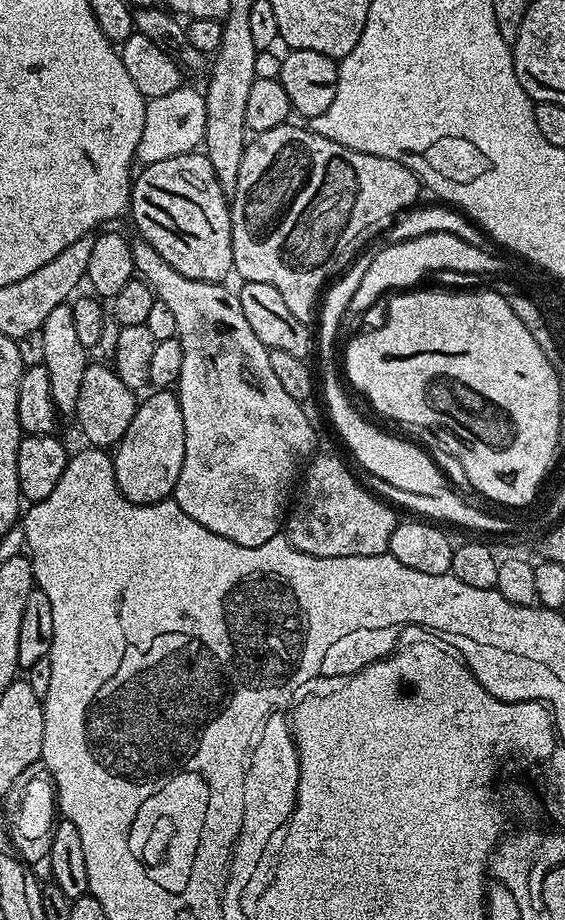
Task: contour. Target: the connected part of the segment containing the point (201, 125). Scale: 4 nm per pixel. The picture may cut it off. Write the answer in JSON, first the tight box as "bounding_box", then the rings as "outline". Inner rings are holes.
{"bounding_box":[136,86,206,164],"outline":[[[187,86],[149,99],[146,102],[146,121],[143,122],[142,138],[136,147],[136,157],[139,163],[153,164],[178,157],[182,153],[195,151],[204,141],[206,106],[201,91],[194,91]]]}

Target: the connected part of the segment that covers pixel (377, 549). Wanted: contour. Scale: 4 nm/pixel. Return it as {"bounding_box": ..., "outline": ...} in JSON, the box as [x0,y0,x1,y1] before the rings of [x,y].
{"bounding_box":[287,456,398,558],"outline":[[[319,456],[307,465],[302,487],[287,513],[288,541],[302,550],[302,554],[318,558],[385,555],[390,534],[394,534],[398,523],[395,510],[383,504],[374,493],[367,492],[338,457]]]}

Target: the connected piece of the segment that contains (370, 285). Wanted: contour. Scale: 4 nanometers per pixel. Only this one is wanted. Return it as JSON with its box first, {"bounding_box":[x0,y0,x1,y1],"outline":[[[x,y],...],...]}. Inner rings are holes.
{"bounding_box":[343,233,505,325],"outline":[[[428,233],[414,239],[386,244],[382,250],[371,255],[372,260],[368,265],[368,270],[344,312],[343,325],[361,316],[371,300],[375,299],[380,291],[384,291],[384,288],[411,283],[420,276],[421,272],[426,272],[429,268],[450,267],[460,269],[460,271],[469,271],[475,276],[487,276],[486,274],[494,276],[501,273],[505,269],[505,261],[502,262],[487,250],[484,246],[470,244],[448,233]]]}

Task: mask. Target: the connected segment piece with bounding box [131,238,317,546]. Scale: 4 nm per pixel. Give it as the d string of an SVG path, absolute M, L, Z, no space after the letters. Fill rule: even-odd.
M136 238L131 241L131 245L135 271L147 280L152 291L156 293L156 299L166 302L167 308L173 312L176 336L182 346L182 370L180 371L178 395L182 406L182 426L186 426L186 454L182 462L182 474L178 474L174 493L175 502L178 506L182 506L182 510L186 510L186 514L190 514L190 518L194 518L194 522L198 522L198 526L206 526L206 530L210 530L238 546L262 546L262 542L270 542L270 538L274 538L281 531L282 521L289 511L290 501L293 499L294 489L298 484L298 477L305 465L309 463L310 457L317 451L317 449L315 450L316 432L312 429L307 414L304 413L305 405L301 401L290 398L290 394L286 394L286 390L282 390L282 382L278 382L274 369L270 367L269 349L265 348L258 338L258 334L254 334L254 330L250 330L250 322L246 322L246 314L242 314L240 297L233 289L231 292L227 288L229 286L227 283L186 278L182 274L178 274L178 270L174 270L174 266L170 266L170 262L166 262L166 258L162 258L162 254L158 254L158 250L154 250L154 246L150 246L150 242Z

